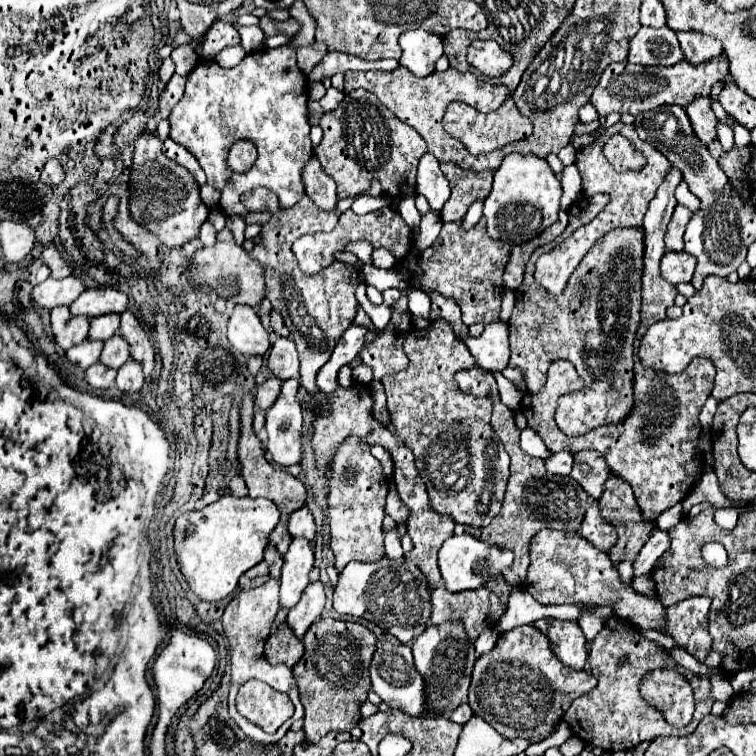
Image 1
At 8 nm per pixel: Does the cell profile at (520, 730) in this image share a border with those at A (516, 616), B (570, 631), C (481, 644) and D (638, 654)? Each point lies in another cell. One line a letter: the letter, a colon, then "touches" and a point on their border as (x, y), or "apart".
A: touches (515, 627)
B: touches (553, 650)
C: touches (492, 647)
D: touches (584, 693)

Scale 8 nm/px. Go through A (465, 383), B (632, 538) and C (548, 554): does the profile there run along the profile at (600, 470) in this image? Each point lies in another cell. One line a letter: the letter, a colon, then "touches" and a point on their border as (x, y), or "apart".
A: touches (580, 486)
B: touches (603, 487)
C: apart

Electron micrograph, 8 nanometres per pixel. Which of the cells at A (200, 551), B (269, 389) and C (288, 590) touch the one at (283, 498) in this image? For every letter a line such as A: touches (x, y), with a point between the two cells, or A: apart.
A: touches (277, 509)
B: touches (253, 400)
C: touches (288, 547)

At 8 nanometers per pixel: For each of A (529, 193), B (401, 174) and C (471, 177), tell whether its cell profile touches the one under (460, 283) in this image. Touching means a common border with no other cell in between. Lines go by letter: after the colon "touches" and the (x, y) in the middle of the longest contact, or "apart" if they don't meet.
A: touches (491, 236)
B: apart
C: touches (452, 221)

